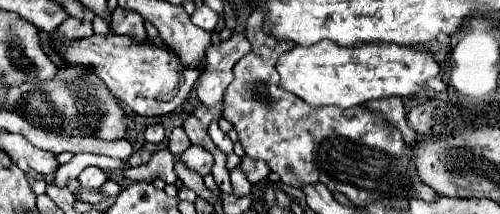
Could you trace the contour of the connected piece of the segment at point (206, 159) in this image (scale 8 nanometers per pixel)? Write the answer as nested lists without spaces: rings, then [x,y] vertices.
[[[191,146],[181,154],[181,162],[191,168],[193,172],[197,172],[199,176],[207,176],[211,174],[211,166],[213,166],[213,154],[207,152],[201,146]]]

